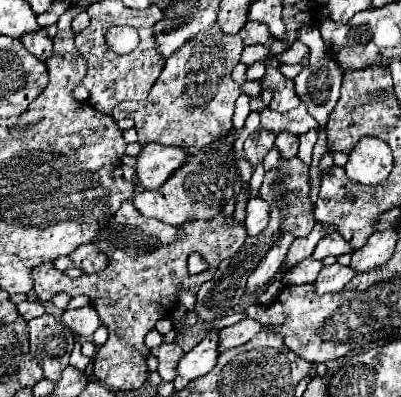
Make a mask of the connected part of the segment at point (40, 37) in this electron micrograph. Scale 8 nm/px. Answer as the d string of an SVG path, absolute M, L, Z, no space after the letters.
M40 28L38 32L30 32L26 36L20 36L20 42L24 44L24 48L34 54L40 60L46 60L52 54L52 40L48 38L46 28Z

